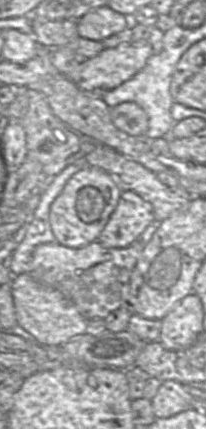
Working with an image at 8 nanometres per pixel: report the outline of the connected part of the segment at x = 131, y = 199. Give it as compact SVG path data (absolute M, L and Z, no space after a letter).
M122 191L98 242L106 248L126 248L153 223L153 206L133 191Z

